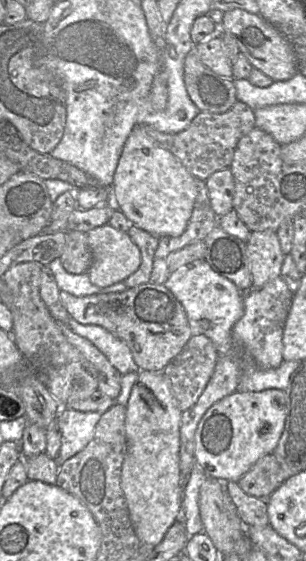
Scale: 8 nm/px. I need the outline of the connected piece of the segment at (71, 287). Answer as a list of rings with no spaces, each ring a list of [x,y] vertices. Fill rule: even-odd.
[[[60,258],[52,260],[48,267],[52,271],[56,284],[61,291],[66,291],[74,296],[82,297],[99,293],[123,292],[128,287],[123,282],[118,282],[108,287],[99,287],[91,283],[88,273],[68,273]]]

